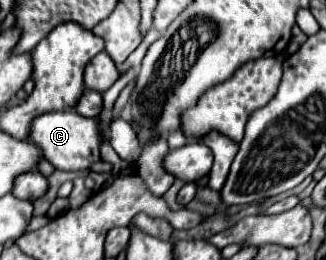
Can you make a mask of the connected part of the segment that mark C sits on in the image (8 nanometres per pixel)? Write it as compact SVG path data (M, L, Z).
M54 110L34 118L28 140L42 150L42 156L58 170L88 170L100 160L100 126L96 118L82 118L74 110Z

